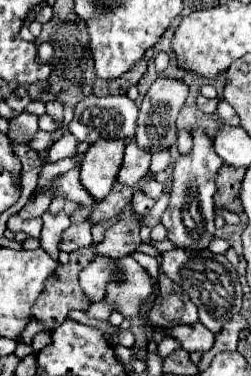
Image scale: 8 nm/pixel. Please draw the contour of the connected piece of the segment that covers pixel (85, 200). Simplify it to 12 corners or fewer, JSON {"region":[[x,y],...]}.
{"region":[[74,168],[54,180],[56,196],[82,208],[96,206]]}

